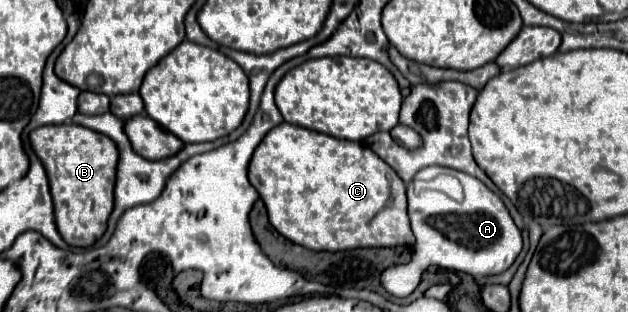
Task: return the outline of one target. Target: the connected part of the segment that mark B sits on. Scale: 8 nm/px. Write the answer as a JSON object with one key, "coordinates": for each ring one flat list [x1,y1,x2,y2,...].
{"coordinates":[[77,124,41,126,29,134,29,142,47,172,49,188,55,204,55,224,61,238,69,246,81,246,81,248,93,246,103,236,107,228,107,218,113,210,113,186,115,186,115,172,117,172,117,158,119,158,115,142,99,132,93,132]]}

